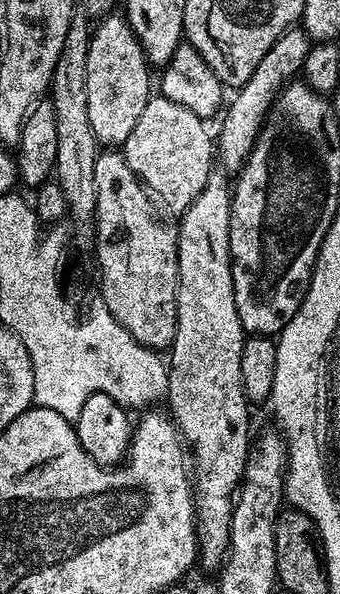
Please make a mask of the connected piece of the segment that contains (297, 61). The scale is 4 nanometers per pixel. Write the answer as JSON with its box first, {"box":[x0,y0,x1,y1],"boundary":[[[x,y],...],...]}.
{"box":[216,28,312,172],"boundary":[[[301,28],[285,30],[280,36],[280,40],[276,40],[276,44],[272,44],[272,48],[268,48],[264,60],[260,60],[260,64],[256,64],[256,72],[252,72],[252,76],[243,86],[237,87],[235,94],[238,95],[231,102],[229,99],[228,105],[221,115],[222,127],[219,128],[218,134],[216,130],[216,156],[223,171],[237,172],[242,169],[242,165],[246,163],[252,152],[254,142],[258,139],[258,133],[266,123],[270,105],[274,103],[283,86],[301,75],[302,65],[311,45],[312,40],[305,30]]]}

